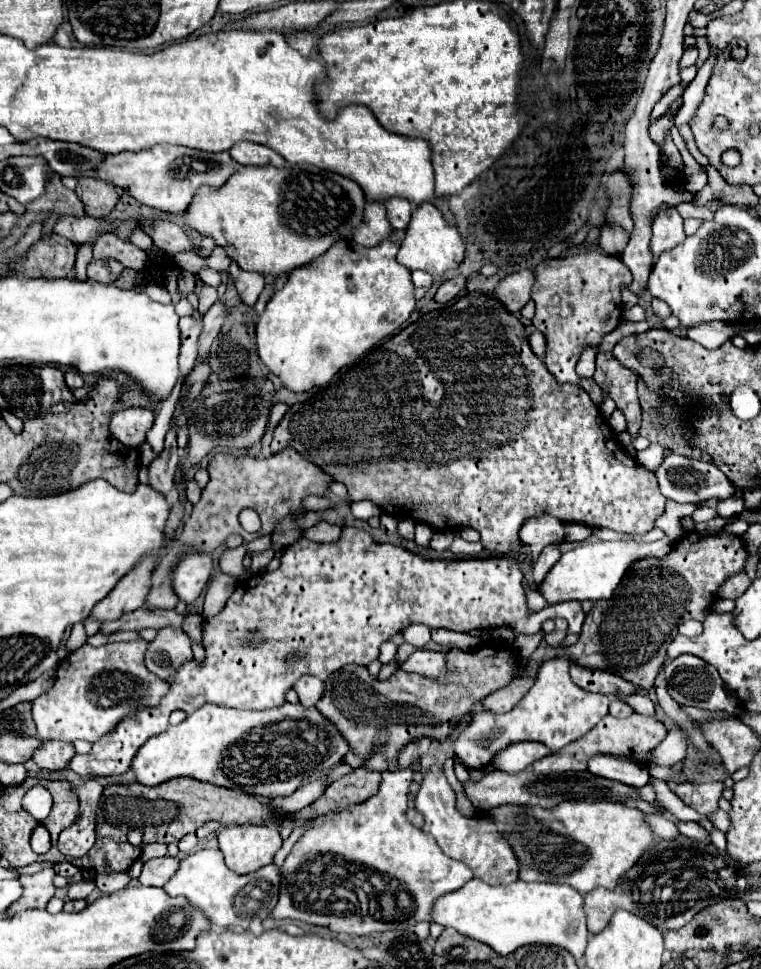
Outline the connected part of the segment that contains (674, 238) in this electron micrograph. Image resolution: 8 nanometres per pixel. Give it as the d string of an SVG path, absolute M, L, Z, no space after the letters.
M674 207L660 211L660 215L652 223L652 239L650 239L650 253L654 261L658 261L658 257L664 251L676 247L684 239L686 233L682 229L682 217L678 215L678 211Z

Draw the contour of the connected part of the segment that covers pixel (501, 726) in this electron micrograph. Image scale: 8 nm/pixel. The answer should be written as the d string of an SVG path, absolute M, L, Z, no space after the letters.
M560 655L544 661L532 689L508 713L494 715L486 711L482 703L476 705L470 725L460 733L454 743L454 753L460 757L462 765L468 769L482 769L492 761L494 753L504 749L504 745L516 741L540 741L556 753L564 745L588 733L588 729L592 729L608 713L608 697L588 693L574 685L568 675L568 667L570 661Z

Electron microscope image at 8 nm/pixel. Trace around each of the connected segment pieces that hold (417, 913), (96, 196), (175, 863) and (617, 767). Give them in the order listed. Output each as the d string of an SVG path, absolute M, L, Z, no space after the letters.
M410 767L396 773L384 771L382 785L374 797L364 803L350 805L344 811L332 813L324 825L308 829L296 841L292 853L282 865L284 881L280 885L280 899L272 911L272 917L298 919L350 935L410 929L420 921L432 923L432 909L436 899L464 887L472 879L472 871L462 861L446 857L430 835L422 833L422 829L416 829L406 821L404 811L408 809L410 783Z
M80 177L76 195L90 217L106 217L118 203L118 187L98 177Z
M170 855L144 861L140 883L142 885L152 885L152 887L164 887L174 877L180 863L182 863L182 859L170 857Z
M594 755L588 761L588 771L592 771L598 777L614 779L620 783L628 783L634 787L644 787L650 779L650 773L646 767L638 765L636 761L628 761L626 757L620 755Z

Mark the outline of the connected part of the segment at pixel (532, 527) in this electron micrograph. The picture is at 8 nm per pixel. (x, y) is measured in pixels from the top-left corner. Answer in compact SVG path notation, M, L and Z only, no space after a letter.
M540 517L526 521L520 529L520 537L526 545L532 545L533 565L544 547L566 543L566 527L556 517Z

